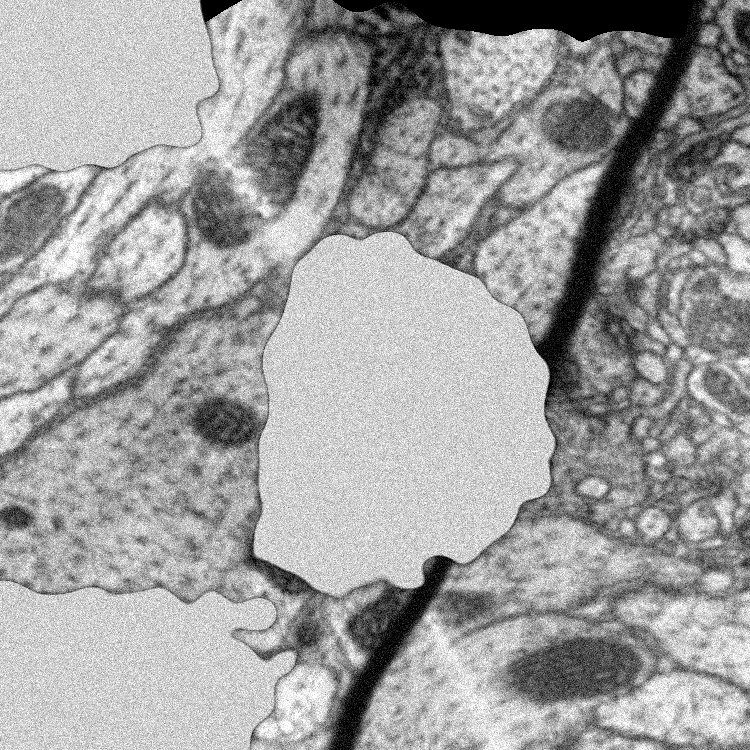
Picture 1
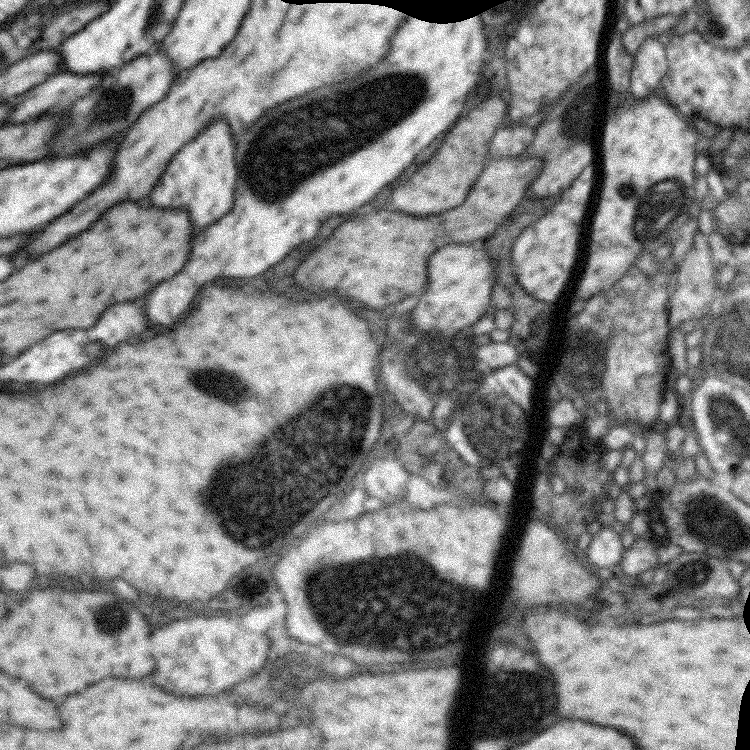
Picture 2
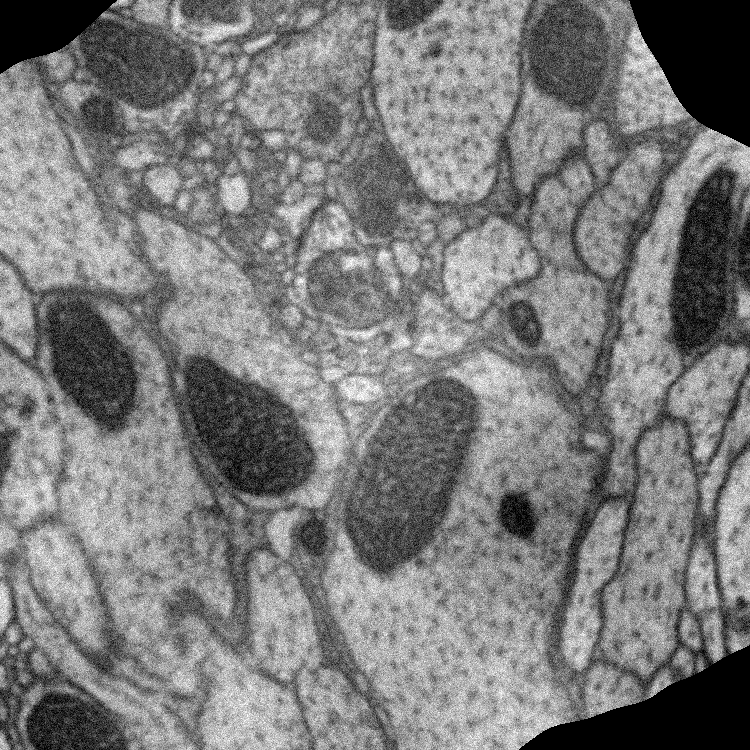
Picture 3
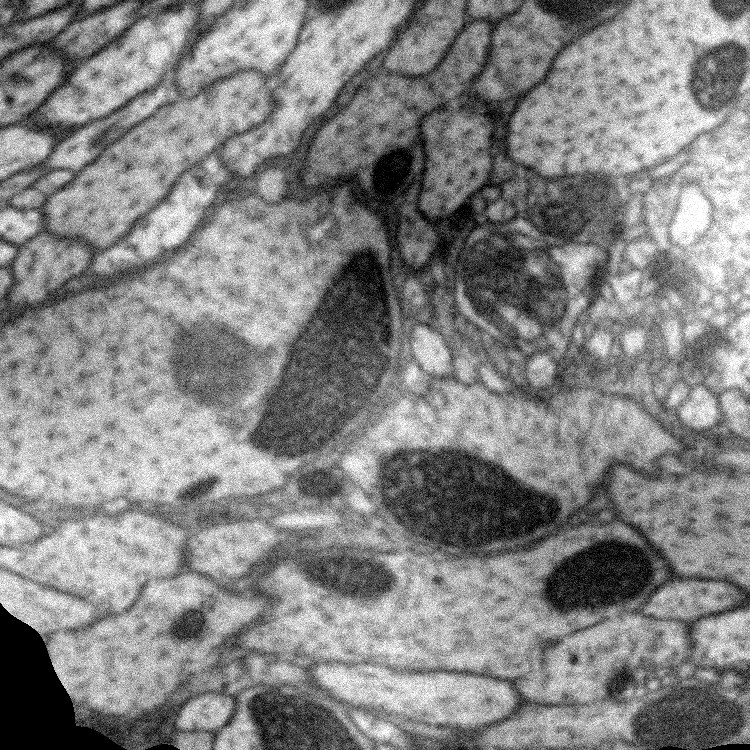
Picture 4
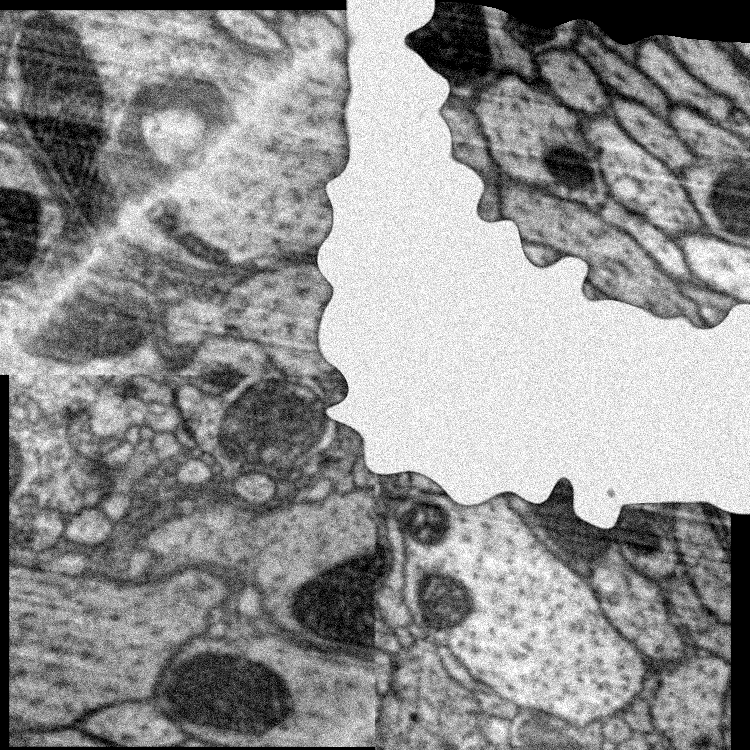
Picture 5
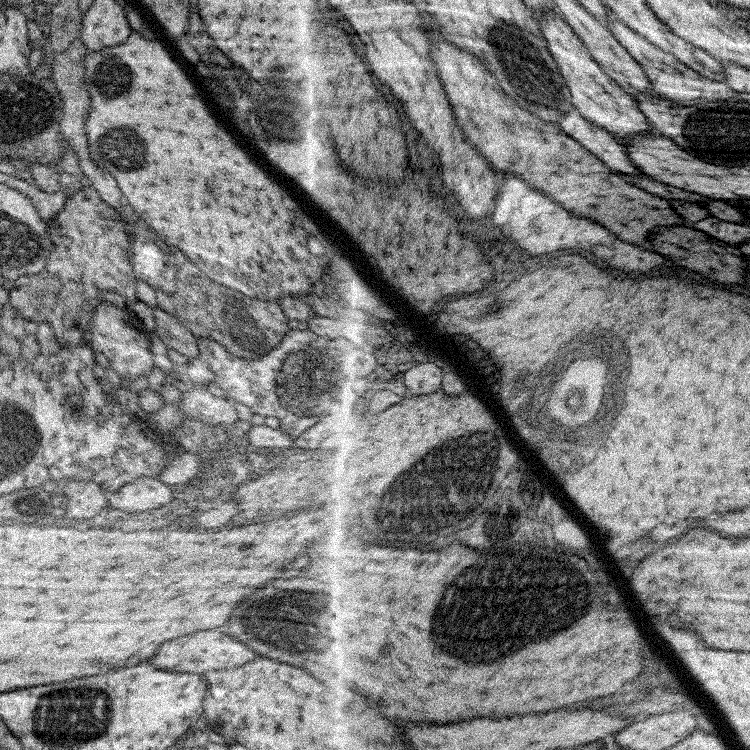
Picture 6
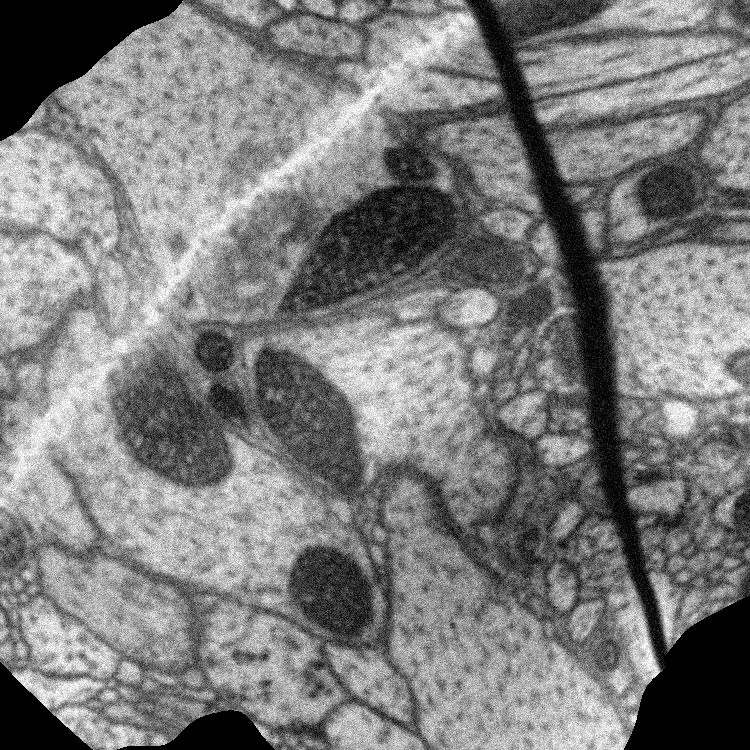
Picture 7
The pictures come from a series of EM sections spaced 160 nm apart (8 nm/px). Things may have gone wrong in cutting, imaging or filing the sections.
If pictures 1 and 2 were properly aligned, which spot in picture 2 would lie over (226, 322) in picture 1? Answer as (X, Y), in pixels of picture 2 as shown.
(249, 293)

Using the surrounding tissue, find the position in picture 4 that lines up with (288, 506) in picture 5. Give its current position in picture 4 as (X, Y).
(517, 390)

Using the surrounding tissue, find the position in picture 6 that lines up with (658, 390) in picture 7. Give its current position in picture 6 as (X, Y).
(176, 240)

